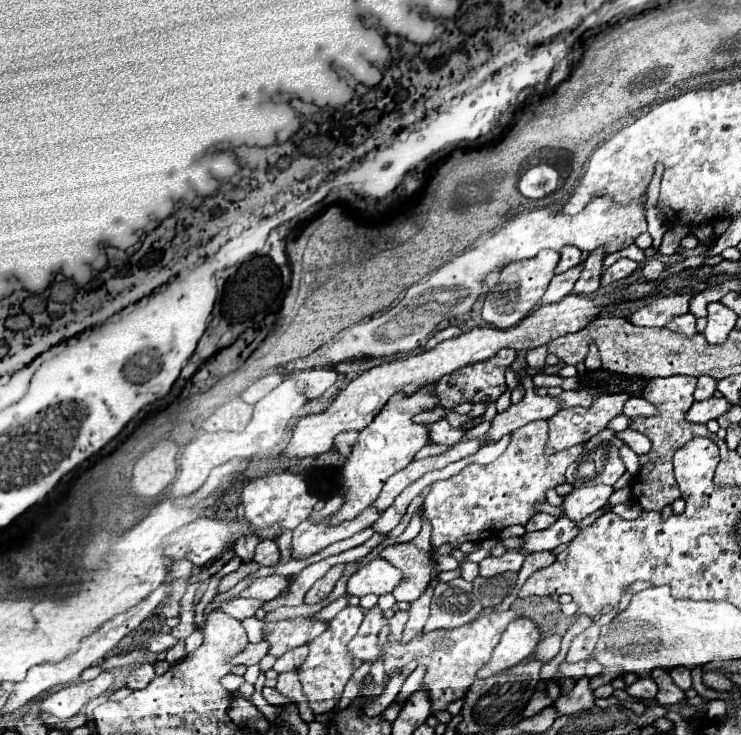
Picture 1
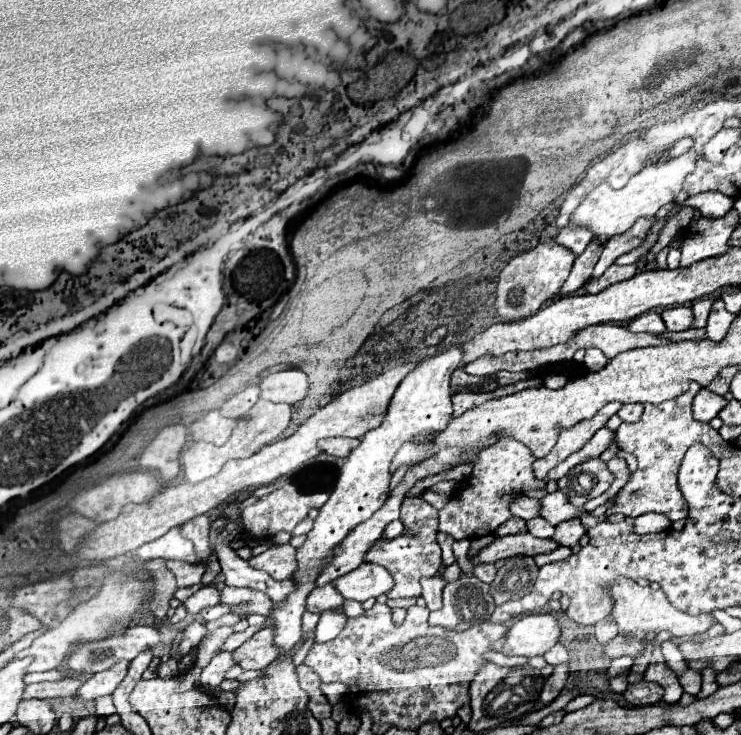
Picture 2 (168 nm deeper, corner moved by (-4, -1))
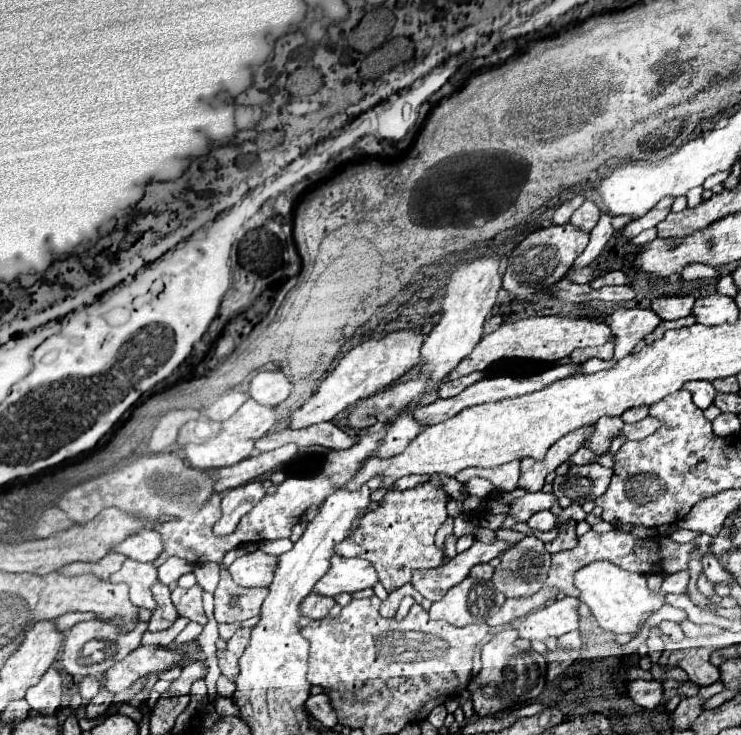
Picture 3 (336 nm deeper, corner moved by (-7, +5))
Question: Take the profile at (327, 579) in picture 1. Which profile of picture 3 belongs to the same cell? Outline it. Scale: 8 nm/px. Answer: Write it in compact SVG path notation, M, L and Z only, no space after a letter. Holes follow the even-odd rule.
M309 594L305 600L303 600L303 606L301 606L301 612L303 616L309 616L313 620L319 620L323 616L327 616L329 608L335 606L335 598L323 598L323 594Z

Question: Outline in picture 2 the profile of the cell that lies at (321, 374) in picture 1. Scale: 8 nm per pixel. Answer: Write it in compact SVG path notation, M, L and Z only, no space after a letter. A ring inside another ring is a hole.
M288 368L264 376L258 382L258 386L260 386L260 398L270 402L294 404L306 396L308 376L304 376L298 368Z

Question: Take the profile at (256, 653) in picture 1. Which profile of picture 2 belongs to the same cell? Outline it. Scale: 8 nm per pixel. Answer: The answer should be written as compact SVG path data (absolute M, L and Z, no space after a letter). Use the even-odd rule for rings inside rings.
M222 652L222 654L216 654L210 664L202 670L202 686L212 686L216 688L222 680L224 680L224 674L230 666L234 666L236 662L232 660L232 654L230 652Z

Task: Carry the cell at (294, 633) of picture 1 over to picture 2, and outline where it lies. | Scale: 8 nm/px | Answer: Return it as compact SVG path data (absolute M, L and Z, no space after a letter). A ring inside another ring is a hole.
M266 626L258 630L250 640L246 640L238 650L234 650L234 660L242 670L262 670L278 656L278 648L272 644L272 628Z

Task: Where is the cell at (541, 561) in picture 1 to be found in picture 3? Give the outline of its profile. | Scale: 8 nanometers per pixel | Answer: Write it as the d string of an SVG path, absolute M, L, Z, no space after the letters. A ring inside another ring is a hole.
M573 524L573 526L567 526L567 530L559 532L559 536L557 536L555 540L547 542L545 546L547 546L547 550L549 550L551 554L575 548L575 546L577 546L577 536L575 536L575 524Z

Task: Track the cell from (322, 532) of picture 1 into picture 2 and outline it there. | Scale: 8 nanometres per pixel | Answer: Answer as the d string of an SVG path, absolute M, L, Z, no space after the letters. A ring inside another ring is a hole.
M290 544L272 546L270 550L252 556L248 564L252 568L268 572L274 580L286 580L296 570L296 548L292 548Z

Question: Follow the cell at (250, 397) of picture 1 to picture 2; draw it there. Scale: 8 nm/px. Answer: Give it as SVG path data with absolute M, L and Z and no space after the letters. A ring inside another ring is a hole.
M248 386L246 390L232 396L228 402L224 402L218 410L226 418L240 418L244 412L248 412L258 400L258 386Z

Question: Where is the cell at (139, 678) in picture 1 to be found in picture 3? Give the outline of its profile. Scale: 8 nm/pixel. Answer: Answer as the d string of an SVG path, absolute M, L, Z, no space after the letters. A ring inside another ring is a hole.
M157 582L157 586L153 588L153 596L157 600L157 608L153 610L153 616L151 616L151 622L149 622L149 632L169 630L175 624L175 620L179 618L177 608L173 606L169 594L171 594L169 588L165 584Z

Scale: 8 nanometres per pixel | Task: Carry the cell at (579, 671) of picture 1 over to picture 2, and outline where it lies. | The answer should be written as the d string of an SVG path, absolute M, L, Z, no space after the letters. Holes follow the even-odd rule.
M556 644L552 650L548 650L548 652L544 654L544 660L546 660L548 664L556 666L556 664L568 662L568 652L566 652L566 648L564 648L562 644Z

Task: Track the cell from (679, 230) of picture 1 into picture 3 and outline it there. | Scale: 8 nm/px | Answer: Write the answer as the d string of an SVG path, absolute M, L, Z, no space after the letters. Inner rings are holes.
M701 263L689 264L689 266L685 266L683 272L681 272L681 278L683 278L683 280L696 280L719 276L720 273L716 268Z

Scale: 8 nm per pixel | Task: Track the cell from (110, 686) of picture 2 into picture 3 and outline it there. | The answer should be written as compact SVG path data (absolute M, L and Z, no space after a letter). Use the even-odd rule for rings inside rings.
M139 646L123 660L115 662L103 678L103 686L109 692L121 692L121 688L129 688L133 682L145 678L153 672L163 672L175 664L181 664L185 658L179 650L165 650L161 646Z

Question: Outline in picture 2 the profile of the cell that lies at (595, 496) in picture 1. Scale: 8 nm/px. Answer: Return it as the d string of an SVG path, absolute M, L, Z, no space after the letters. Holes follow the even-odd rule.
M554 492L554 494L546 494L542 500L540 500L540 516L546 518L552 526L564 522L564 520L570 520L570 518L576 518L580 512L584 512L582 506L572 506L568 504L568 498L562 494L562 492Z

